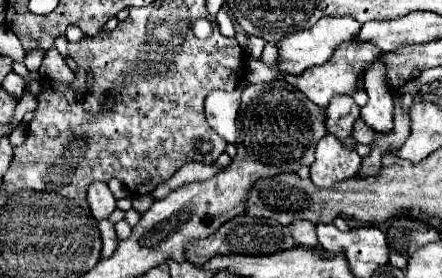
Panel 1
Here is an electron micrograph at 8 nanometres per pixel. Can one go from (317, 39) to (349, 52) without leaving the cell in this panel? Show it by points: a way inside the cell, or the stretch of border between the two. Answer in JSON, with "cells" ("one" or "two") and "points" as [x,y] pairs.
{"cells":"two","points":[[282,75],[299,75],[308,67],[323,65],[326,61],[330,60],[330,57],[332,57],[334,51],[339,46],[355,40]]}

